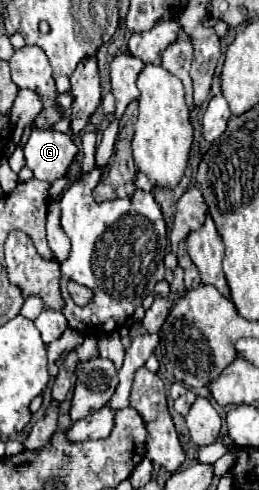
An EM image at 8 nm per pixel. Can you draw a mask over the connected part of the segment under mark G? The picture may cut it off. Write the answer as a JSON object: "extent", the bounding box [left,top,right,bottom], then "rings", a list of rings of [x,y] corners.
{"extent":[24,130,76,182],"rings":[[[34,130],[24,146],[26,166],[34,172],[34,178],[48,182],[64,176],[76,152],[74,140],[54,130]]]}

